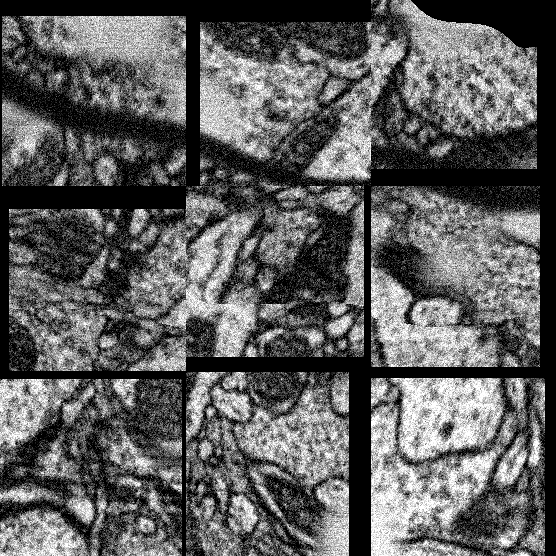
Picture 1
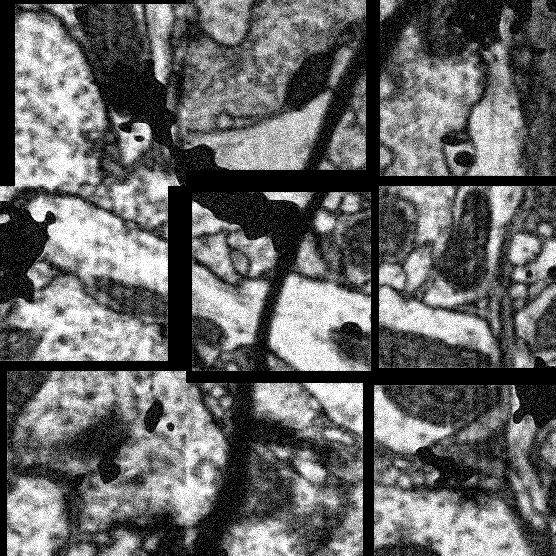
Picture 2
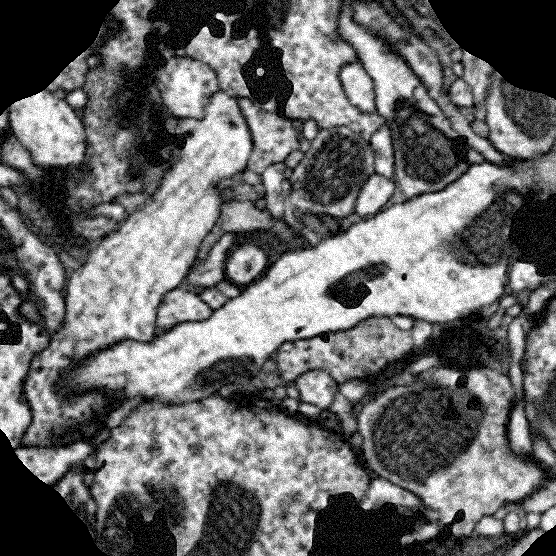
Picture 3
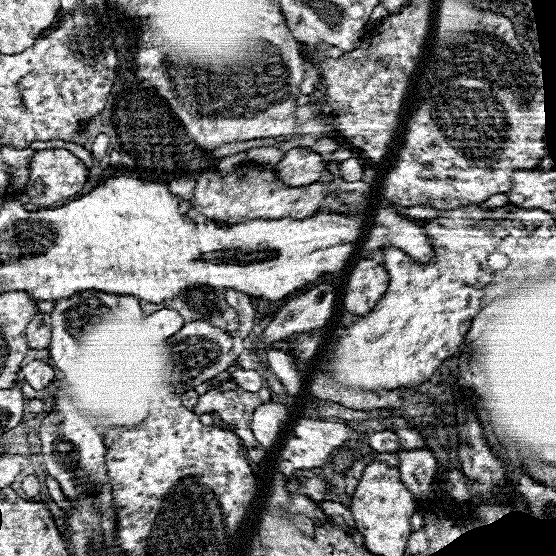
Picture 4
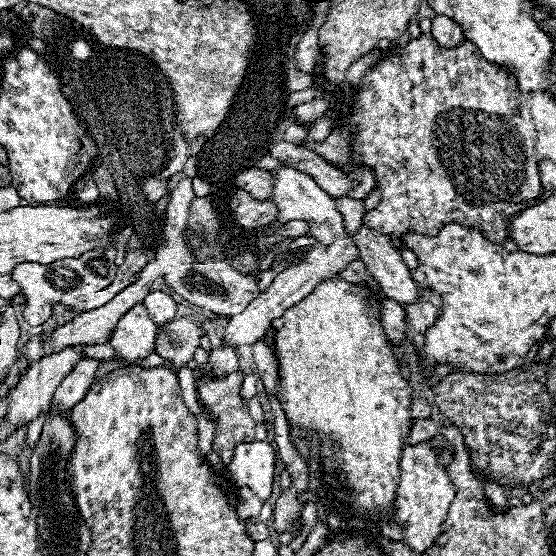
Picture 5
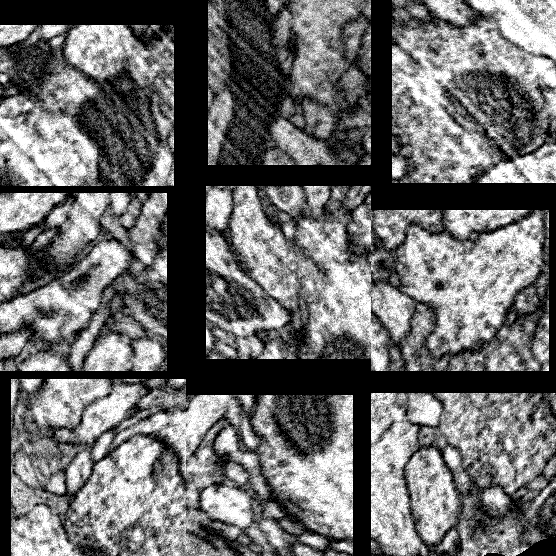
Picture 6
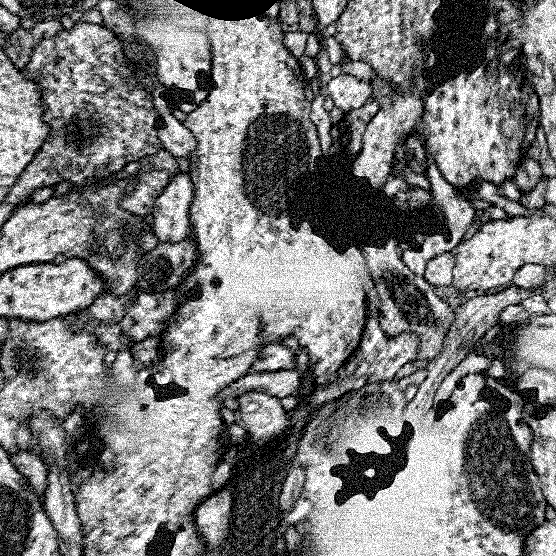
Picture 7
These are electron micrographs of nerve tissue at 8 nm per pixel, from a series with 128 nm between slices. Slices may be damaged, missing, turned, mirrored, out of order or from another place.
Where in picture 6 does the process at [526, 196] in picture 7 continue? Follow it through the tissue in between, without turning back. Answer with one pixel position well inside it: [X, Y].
[56, 482]

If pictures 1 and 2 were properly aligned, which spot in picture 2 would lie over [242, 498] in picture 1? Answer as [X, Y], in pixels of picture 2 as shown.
[504, 255]

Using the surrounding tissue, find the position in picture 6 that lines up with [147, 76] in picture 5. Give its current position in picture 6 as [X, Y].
[127, 110]

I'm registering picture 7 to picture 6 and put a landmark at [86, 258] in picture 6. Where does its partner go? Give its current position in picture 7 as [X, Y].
[437, 343]

